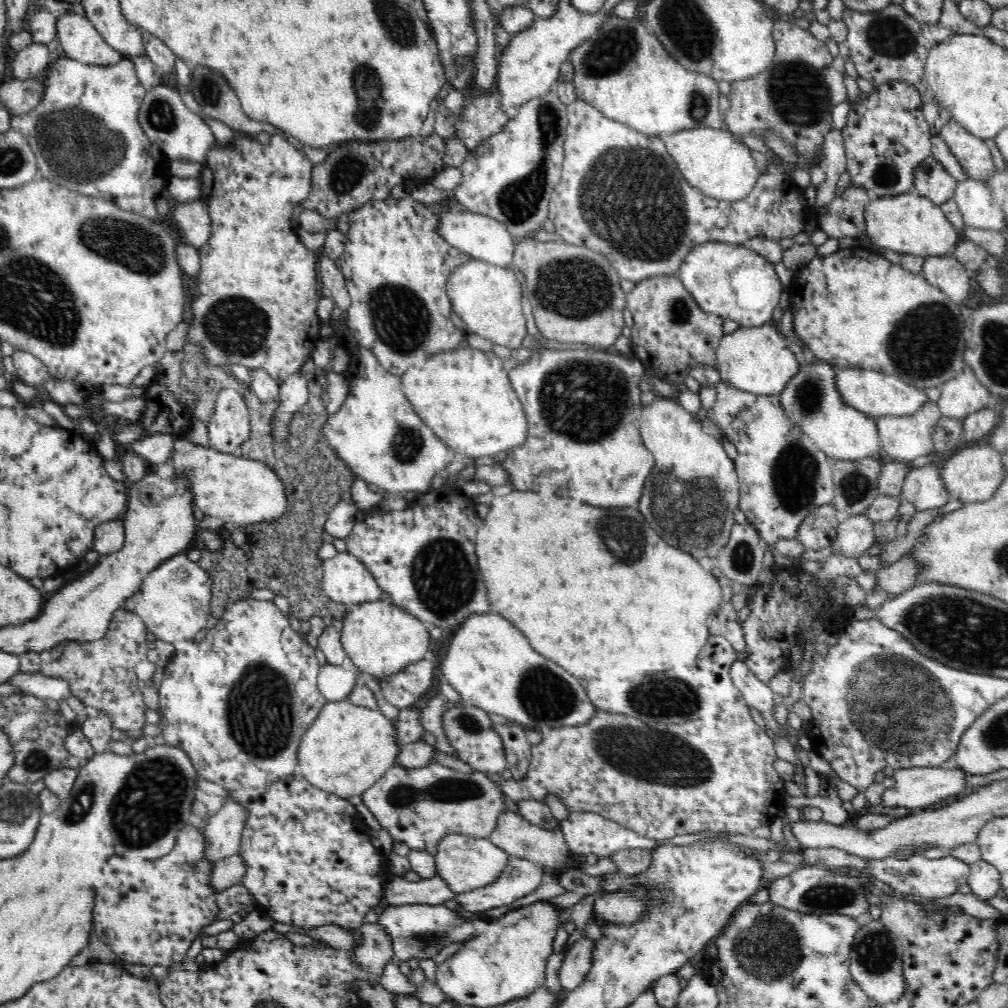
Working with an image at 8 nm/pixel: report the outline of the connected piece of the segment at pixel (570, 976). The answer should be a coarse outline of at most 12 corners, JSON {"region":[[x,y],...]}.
{"region":[[582,937],[564,954],[559,979],[564,992],[582,984],[596,940]]}

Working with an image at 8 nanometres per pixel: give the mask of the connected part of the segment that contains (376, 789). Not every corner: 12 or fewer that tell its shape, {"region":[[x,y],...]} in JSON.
{"region":[[396,764],[361,798],[432,856],[488,839],[506,793],[486,773]]}

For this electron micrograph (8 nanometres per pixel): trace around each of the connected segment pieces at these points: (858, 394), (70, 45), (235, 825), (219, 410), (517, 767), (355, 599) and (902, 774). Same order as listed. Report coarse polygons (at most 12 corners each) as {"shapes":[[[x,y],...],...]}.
{"shapes":[[[840,369],[844,404],[872,418],[914,414],[923,388],[876,370]],[[85,15],[56,20],[64,56],[92,66],[120,62]],[[227,799],[207,821],[214,865],[240,850],[245,806]],[[234,388],[216,394],[209,444],[234,453],[250,436],[248,407]],[[518,724],[493,728],[516,781],[524,778],[533,748],[527,729]],[[348,551],[323,561],[326,597],[345,606],[380,601],[366,565]],[[958,765],[895,770],[883,810],[919,811],[965,790]]]}

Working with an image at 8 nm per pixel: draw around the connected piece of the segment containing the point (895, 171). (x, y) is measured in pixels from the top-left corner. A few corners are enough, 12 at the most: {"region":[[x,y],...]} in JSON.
{"region":[[913,84],[850,103],[841,130],[852,186],[913,191],[932,130]]}

